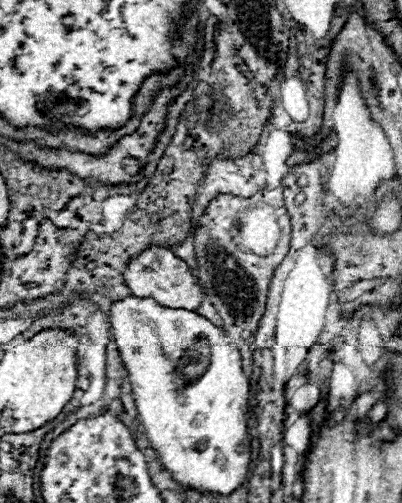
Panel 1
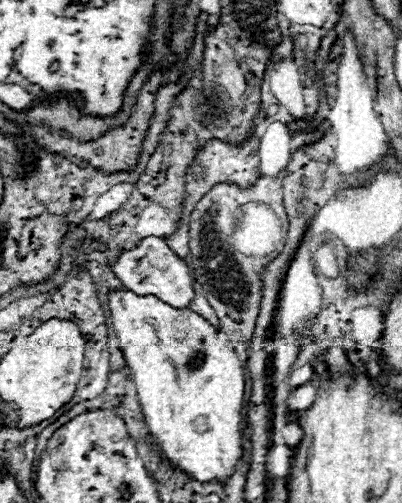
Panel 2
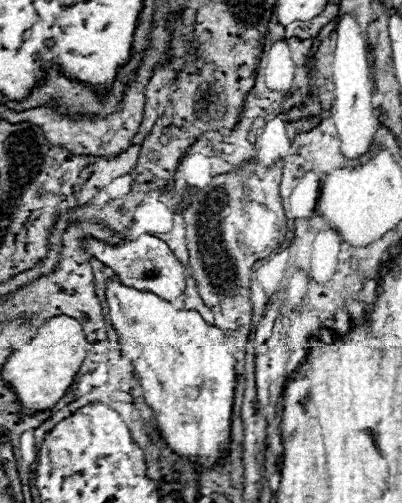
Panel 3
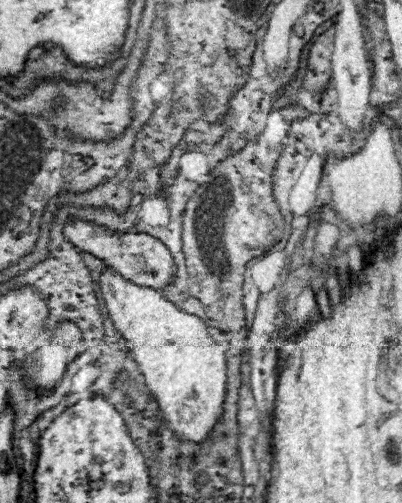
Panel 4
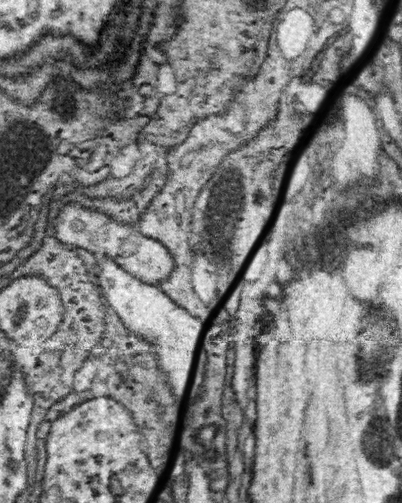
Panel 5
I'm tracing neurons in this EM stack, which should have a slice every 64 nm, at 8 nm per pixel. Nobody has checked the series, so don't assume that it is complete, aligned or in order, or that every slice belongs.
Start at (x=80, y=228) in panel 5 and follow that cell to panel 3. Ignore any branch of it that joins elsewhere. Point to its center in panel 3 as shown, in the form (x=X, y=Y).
(x=147, y=264)

